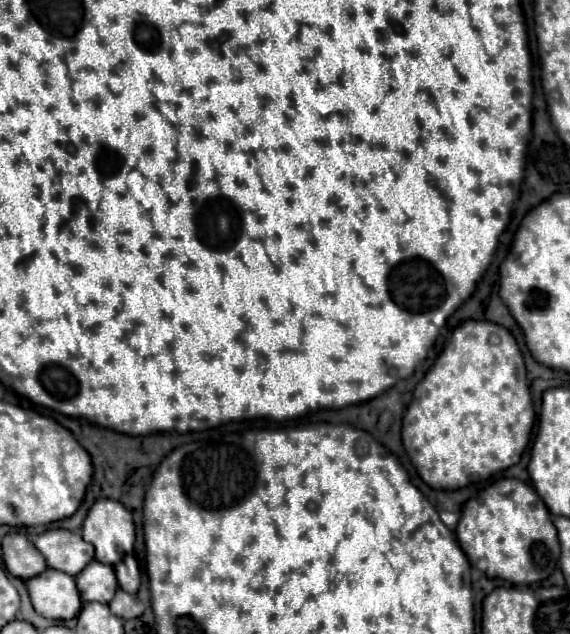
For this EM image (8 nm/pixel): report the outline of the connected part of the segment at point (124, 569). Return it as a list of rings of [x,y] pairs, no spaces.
[[[126,556],[122,562],[118,562],[114,566],[114,572],[116,572],[118,584],[120,584],[122,590],[126,590],[130,594],[136,594],[138,592],[140,572],[138,572],[138,564],[136,564],[134,556]]]

